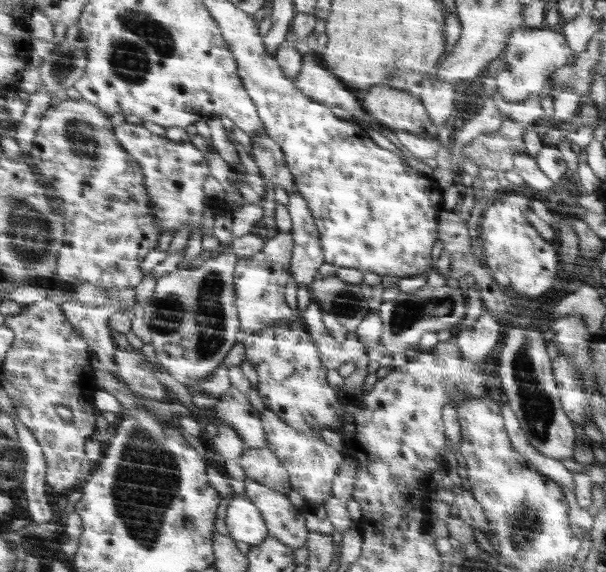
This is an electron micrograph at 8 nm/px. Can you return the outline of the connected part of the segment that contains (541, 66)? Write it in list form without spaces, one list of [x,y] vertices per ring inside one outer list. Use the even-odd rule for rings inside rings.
[[[517,29],[509,35],[507,46],[501,53],[506,66],[495,77],[498,91],[507,102],[519,102],[527,96],[539,94],[548,77],[558,68],[572,63],[574,52],[560,29]]]

